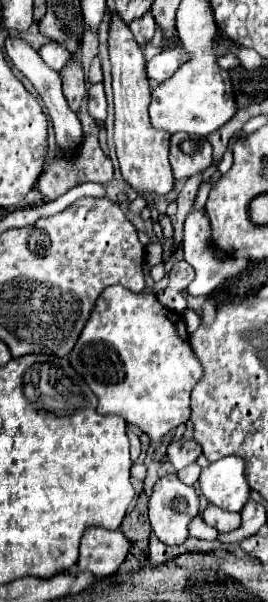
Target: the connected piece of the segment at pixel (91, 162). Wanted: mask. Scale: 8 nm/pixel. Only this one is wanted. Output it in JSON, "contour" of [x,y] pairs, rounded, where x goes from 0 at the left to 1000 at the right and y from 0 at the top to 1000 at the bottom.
{"contour":[[[317,223],[295,256],[272,266],[213,259],[205,269],[183,272],[183,279],[146,296],[146,316],[175,332],[205,332],[272,309],[295,309],[310,302],[392,306],[414,296],[422,272],[407,259],[369,243],[362,226]]]}

